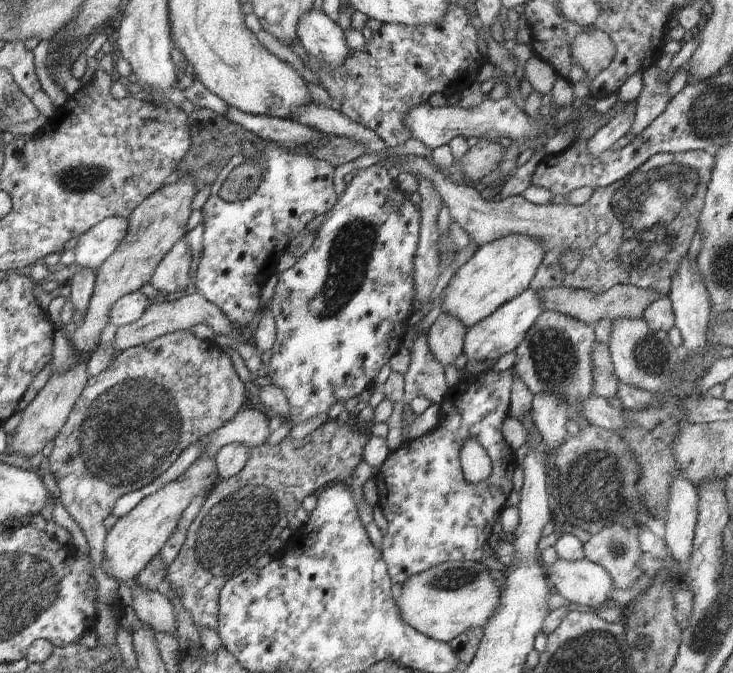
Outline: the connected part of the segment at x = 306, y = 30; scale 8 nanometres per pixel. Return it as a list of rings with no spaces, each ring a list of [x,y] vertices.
[[[312,8],[301,14],[296,30],[299,42],[307,53],[318,57],[318,60],[321,60],[323,64],[327,64],[328,69],[340,68],[350,48],[347,46],[343,30],[324,11]]]

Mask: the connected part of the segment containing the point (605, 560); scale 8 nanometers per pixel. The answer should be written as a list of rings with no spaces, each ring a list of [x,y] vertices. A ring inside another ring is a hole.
[[[620,523],[594,533],[583,544],[583,551],[586,559],[608,571],[616,588],[630,588],[646,573],[638,567],[643,552],[636,536]]]

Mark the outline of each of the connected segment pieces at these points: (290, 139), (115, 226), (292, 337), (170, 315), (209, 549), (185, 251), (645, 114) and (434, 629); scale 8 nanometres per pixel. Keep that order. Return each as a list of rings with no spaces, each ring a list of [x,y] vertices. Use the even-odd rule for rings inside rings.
[[[230,105],[227,106],[225,117],[234,124],[253,132],[264,141],[272,141],[277,144],[307,143],[324,136],[322,133],[290,119],[251,115]]]
[[[108,217],[81,234],[75,244],[75,264],[78,268],[99,269],[114,254],[127,235],[129,222],[120,217]]]
[[[381,162],[365,169],[357,169],[356,176],[347,184],[341,197],[337,199],[336,204],[327,212],[326,220],[316,231],[312,246],[302,256],[298,257],[296,264],[292,268],[278,274],[279,279],[271,298],[271,304],[268,306],[275,318],[276,338],[271,348],[272,358],[268,364],[267,374],[272,378],[271,382],[278,386],[280,390],[283,390],[286,395],[291,408],[288,419],[292,425],[300,424],[319,414],[328,413],[329,408],[336,404],[338,400],[348,400],[353,396],[358,397],[364,390],[372,388],[379,370],[403,346],[402,340],[404,340],[406,329],[409,326],[406,312],[406,308],[408,308],[408,292],[410,292],[410,287],[412,287],[411,278],[408,278],[408,276],[414,274],[413,262],[419,241],[420,209],[410,202],[410,194],[400,191],[395,179],[390,178],[388,167],[388,163]],[[374,266],[390,266],[392,270],[398,268],[398,272],[404,276],[406,284],[396,288],[396,290],[374,292]]]
[[[194,293],[171,302],[162,301],[161,299],[152,300],[146,312],[137,321],[117,327],[114,348],[115,350],[124,350],[137,347],[174,331],[190,331],[190,328],[196,326],[196,324],[208,324],[216,335],[228,336],[228,338],[232,338],[236,342],[248,343],[251,341],[251,336],[247,334],[246,330],[234,326],[233,322],[228,320],[228,317],[218,306],[206,300],[200,293]]]
[[[328,419],[308,436],[298,439],[286,437],[278,444],[264,443],[250,447],[246,466],[232,478],[220,479],[204,496],[204,503],[192,524],[186,540],[174,559],[167,566],[166,582],[170,591],[176,591],[184,608],[191,614],[196,628],[206,627],[216,631],[219,623],[219,594],[230,577],[254,567],[256,561],[268,552],[274,540],[287,528],[296,510],[302,506],[306,496],[318,494],[319,491],[334,483],[342,483],[350,492],[352,474],[362,462],[362,449],[370,440],[369,434],[362,430],[352,429],[348,423],[338,425],[335,419]]]
[[[184,236],[162,258],[149,283],[160,292],[161,297],[192,288],[191,260],[191,248]]]
[[[656,64],[643,73],[643,87],[637,96],[635,119],[629,137],[635,139],[666,107],[671,99],[668,85],[661,81]]]
[[[446,561],[427,568],[423,573],[409,576],[409,579],[401,585],[400,596],[393,600],[400,618],[414,630],[443,643],[450,642],[455,636],[469,628],[483,628],[484,623],[499,603],[499,586],[492,579],[487,566],[482,561]]]

